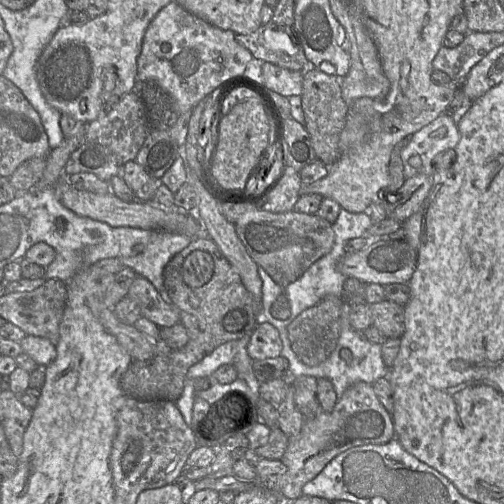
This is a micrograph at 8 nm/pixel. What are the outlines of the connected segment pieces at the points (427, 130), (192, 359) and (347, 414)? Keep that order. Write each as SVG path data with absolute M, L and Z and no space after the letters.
M446 112L414 133L402 149L404 177L408 179L423 173L431 177L435 171L433 159L449 149L455 149L460 140L457 116Z
M208 236L193 237L190 244L175 254L163 270L167 301L179 314L188 332L188 342L177 350L159 348L150 359L134 360L121 375L125 396L139 400L176 402L187 381L187 371L221 344L251 334L260 319L260 302L244 286L239 274Z
M358 382L347 388L331 412L320 410L313 418L304 421L297 435L288 438L286 451L280 459L286 467L286 473L281 478L280 492L287 499L297 499L303 495L303 486L315 478L340 453L364 444L385 444L393 438L395 429L392 415L382 405L371 384Z

